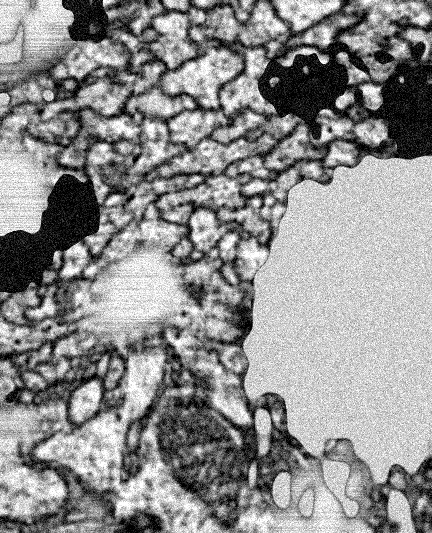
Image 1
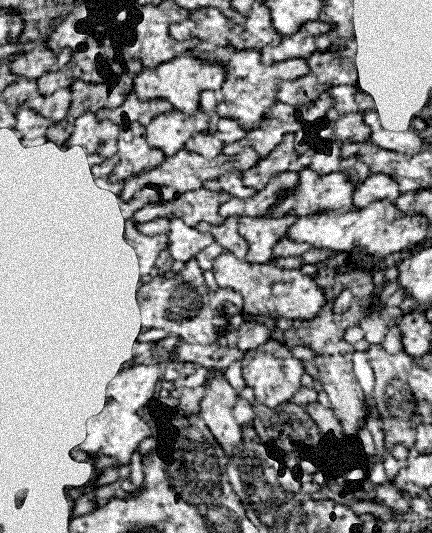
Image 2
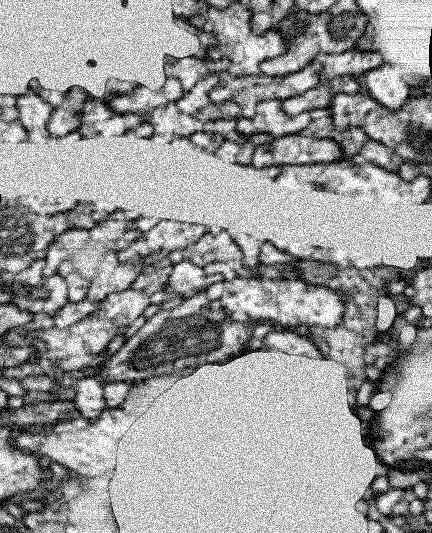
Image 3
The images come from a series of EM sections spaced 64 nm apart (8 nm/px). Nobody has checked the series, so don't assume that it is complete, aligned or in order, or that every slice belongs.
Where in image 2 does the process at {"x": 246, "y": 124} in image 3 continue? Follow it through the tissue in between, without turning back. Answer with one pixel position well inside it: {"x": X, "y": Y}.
{"x": 281, "y": 160}

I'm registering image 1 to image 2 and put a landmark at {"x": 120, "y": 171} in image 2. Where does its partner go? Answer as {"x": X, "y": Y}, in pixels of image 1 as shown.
{"x": 141, "y": 158}

